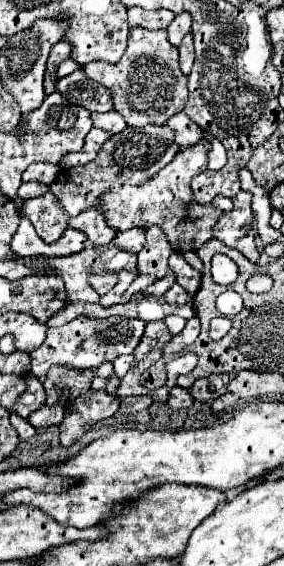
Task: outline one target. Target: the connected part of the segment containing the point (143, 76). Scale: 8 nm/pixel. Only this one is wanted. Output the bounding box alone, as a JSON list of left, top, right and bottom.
[84,28,188,128]

